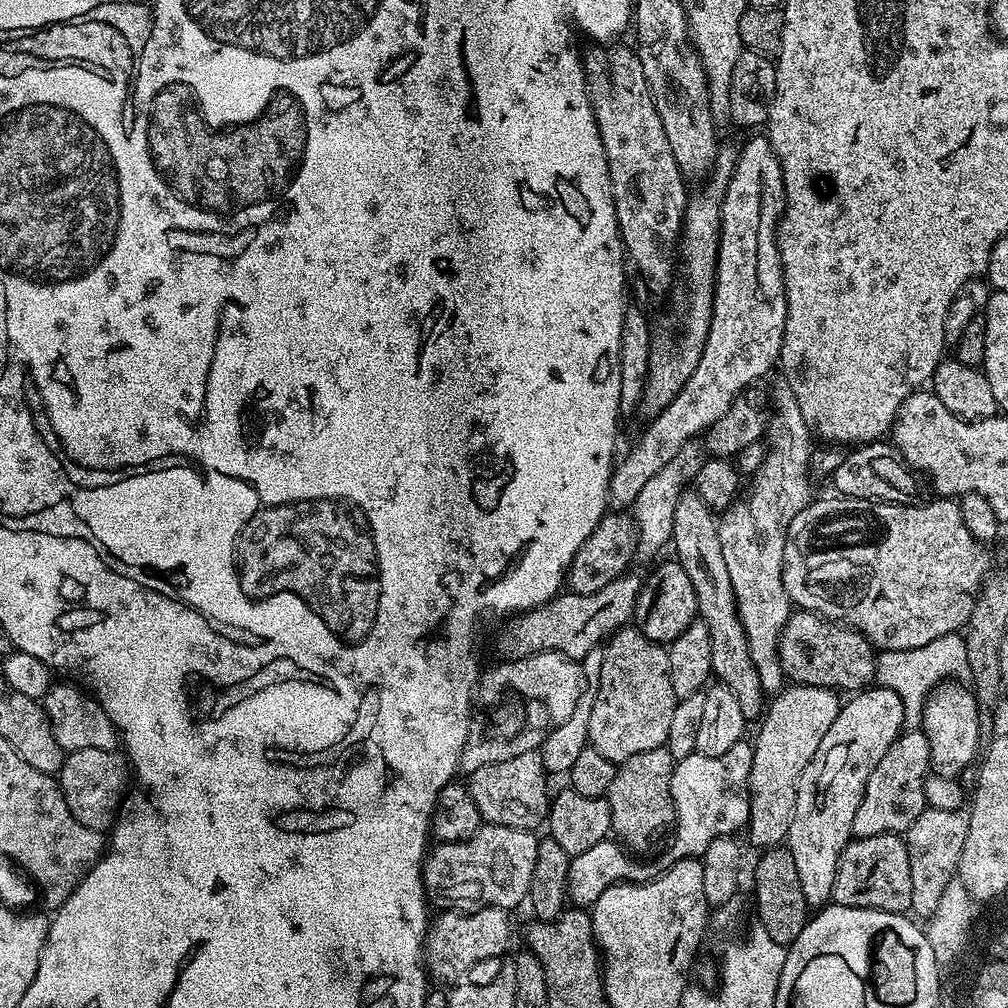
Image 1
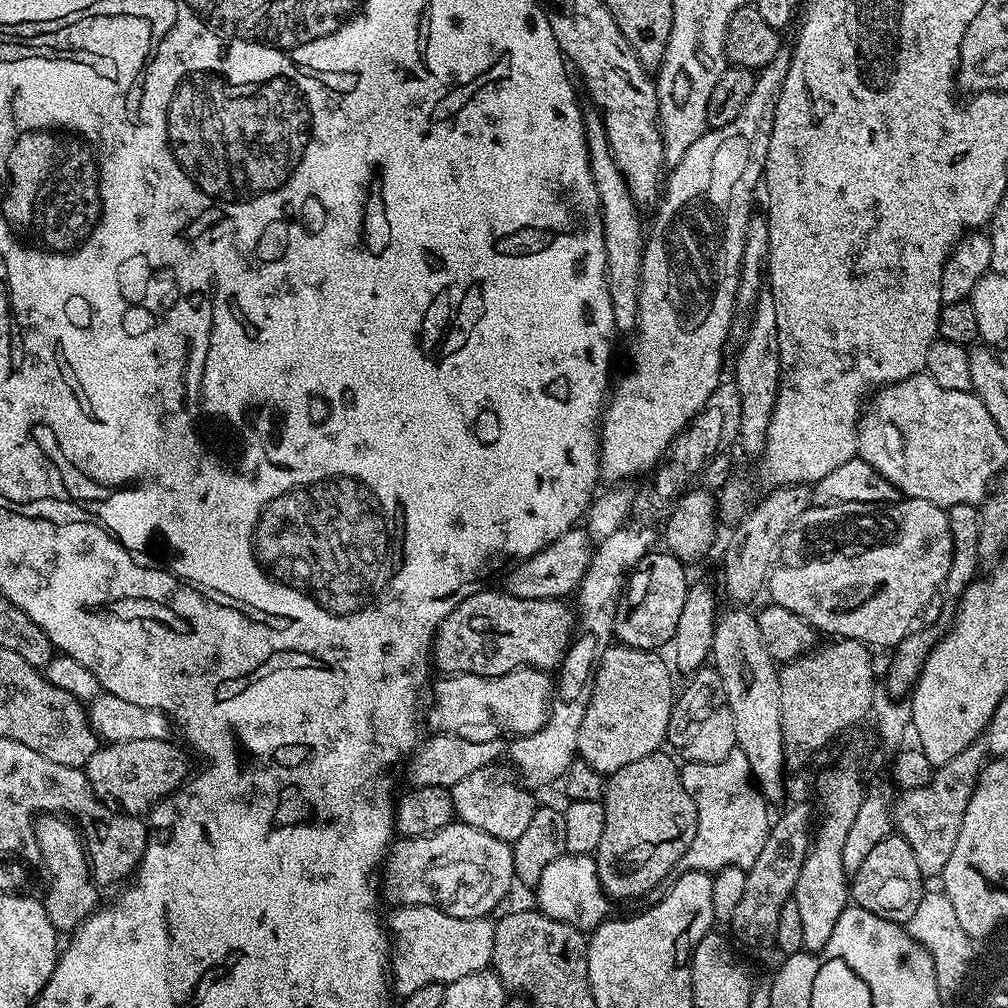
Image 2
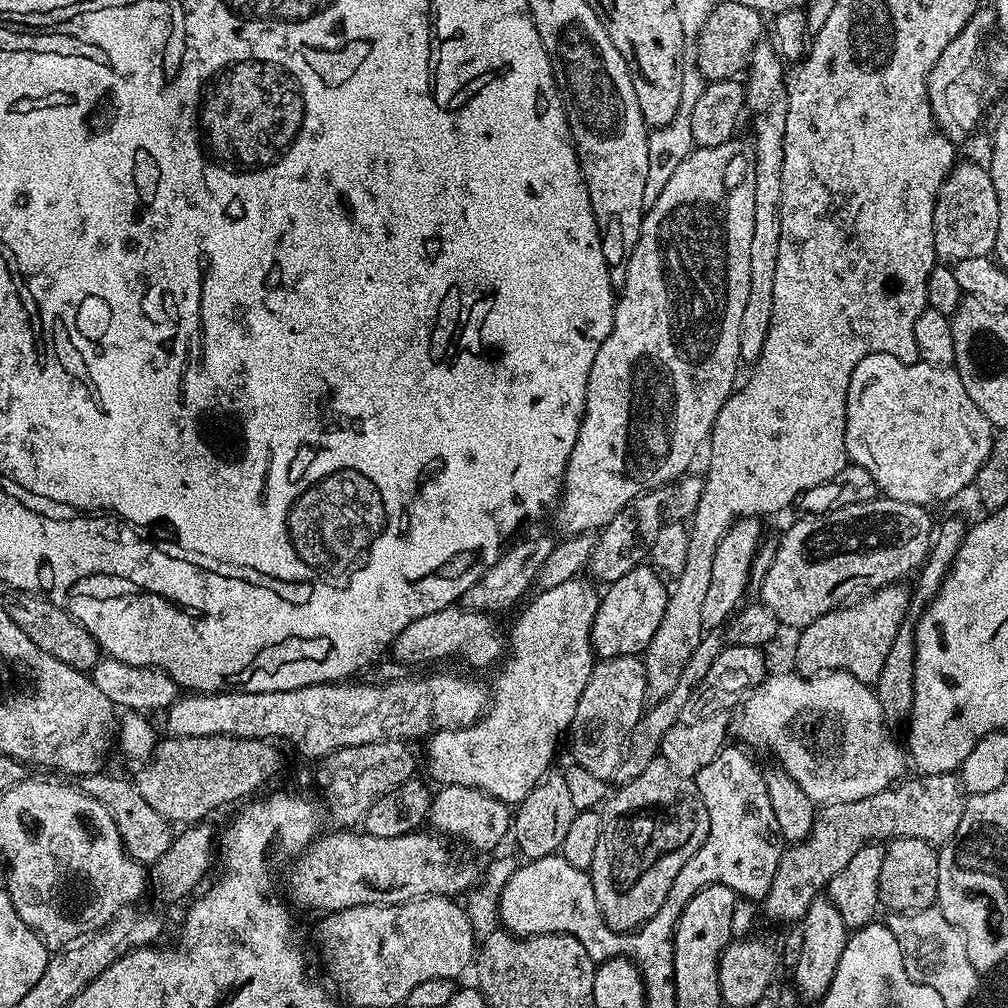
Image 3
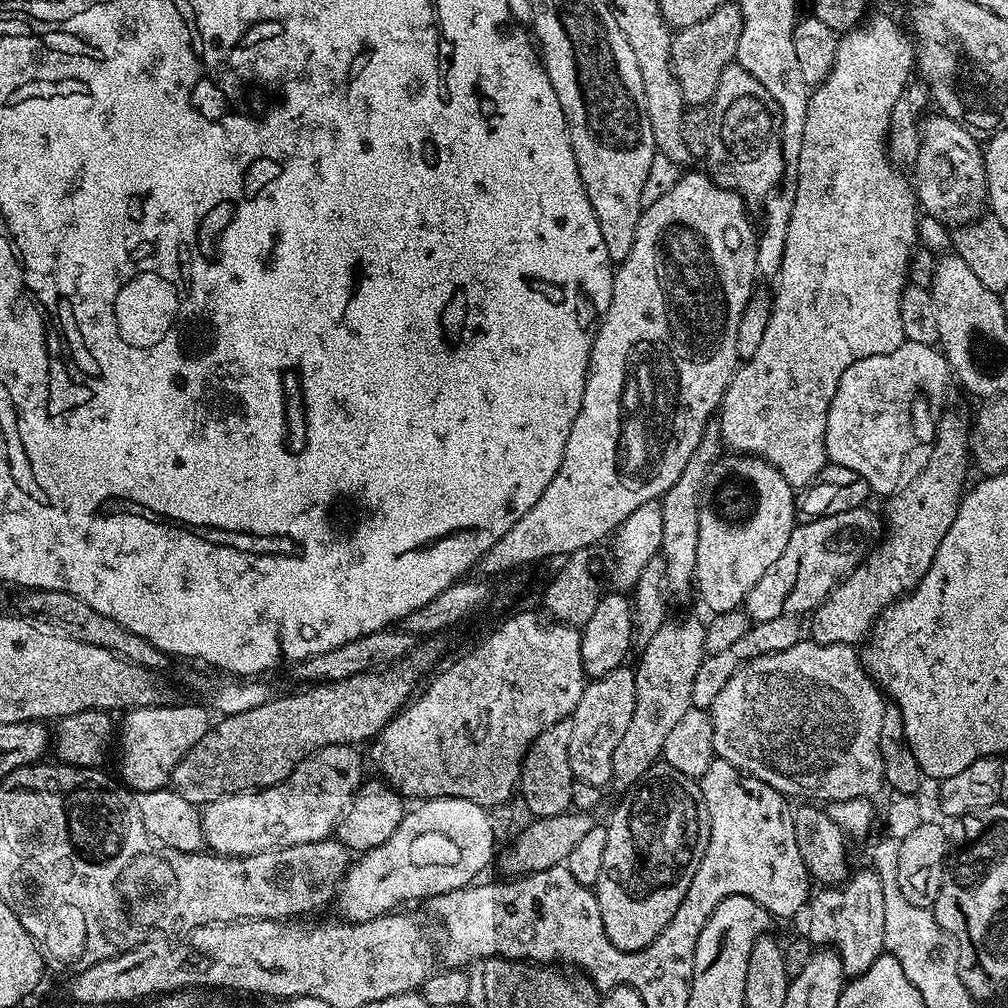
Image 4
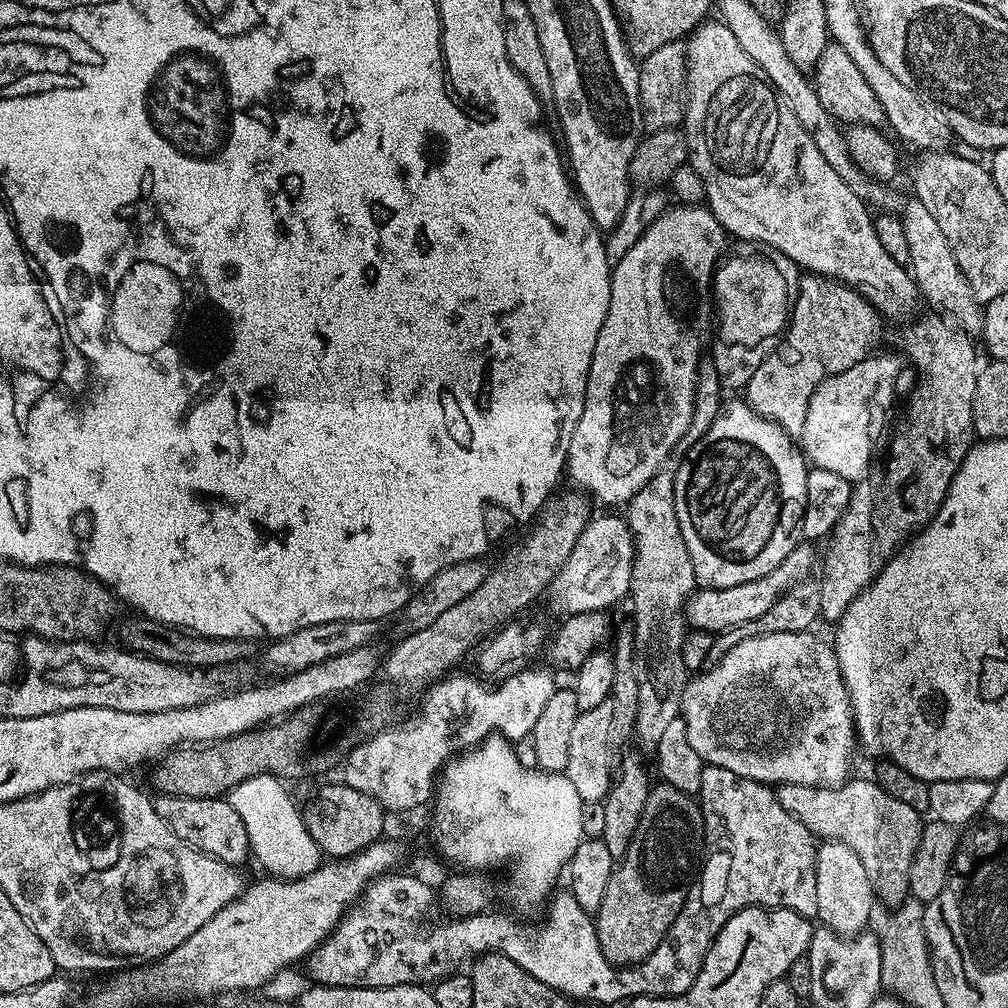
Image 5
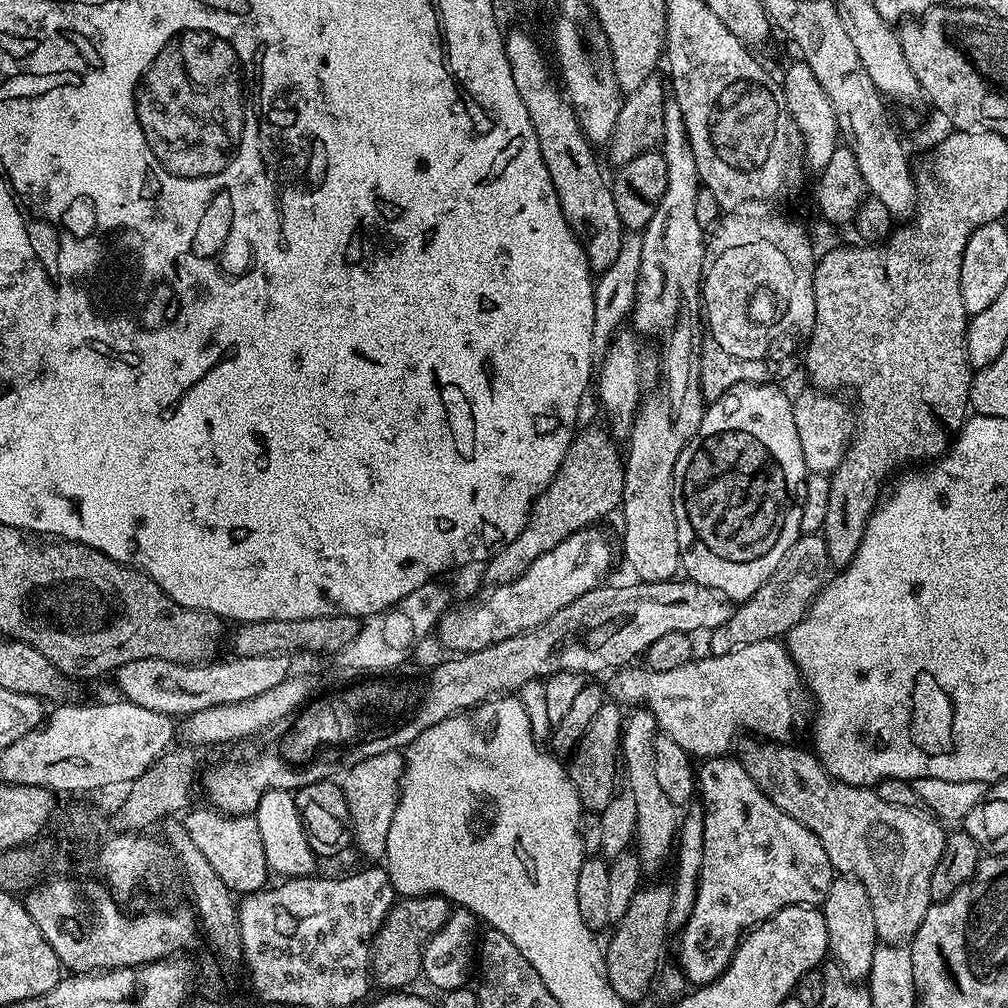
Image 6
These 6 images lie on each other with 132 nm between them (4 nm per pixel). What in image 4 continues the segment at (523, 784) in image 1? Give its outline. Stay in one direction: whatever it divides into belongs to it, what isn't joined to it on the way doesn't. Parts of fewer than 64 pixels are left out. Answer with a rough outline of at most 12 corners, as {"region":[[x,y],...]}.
{"region":[[421,800],[349,867],[334,908],[366,922],[469,887],[489,809]]}

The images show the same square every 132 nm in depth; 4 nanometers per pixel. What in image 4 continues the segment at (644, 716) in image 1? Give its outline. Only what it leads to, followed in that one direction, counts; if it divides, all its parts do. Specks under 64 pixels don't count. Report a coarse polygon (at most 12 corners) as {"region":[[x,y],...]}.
{"region":[[636,673],[589,679],[571,714],[570,770],[581,784],[612,783]]}

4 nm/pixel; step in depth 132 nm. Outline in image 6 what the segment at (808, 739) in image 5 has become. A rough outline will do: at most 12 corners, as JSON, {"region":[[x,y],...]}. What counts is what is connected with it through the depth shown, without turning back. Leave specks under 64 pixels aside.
{"region":[[779,639],[678,670],[625,666],[611,699],[693,758],[787,741],[802,677]]}

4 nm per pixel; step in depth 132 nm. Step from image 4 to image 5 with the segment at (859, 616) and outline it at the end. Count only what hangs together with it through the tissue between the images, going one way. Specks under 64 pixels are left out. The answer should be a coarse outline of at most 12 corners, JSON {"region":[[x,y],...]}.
{"region":[[900,336],[920,371],[892,460],[852,489],[818,576],[839,622],[934,518],[974,443],[976,348]]}

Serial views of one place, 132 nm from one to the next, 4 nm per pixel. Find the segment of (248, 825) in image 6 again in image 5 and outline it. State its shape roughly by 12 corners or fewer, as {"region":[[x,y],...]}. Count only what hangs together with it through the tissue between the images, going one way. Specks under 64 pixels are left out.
{"region":[[169,796],[158,818],[183,844],[233,866],[246,828],[225,798]]}

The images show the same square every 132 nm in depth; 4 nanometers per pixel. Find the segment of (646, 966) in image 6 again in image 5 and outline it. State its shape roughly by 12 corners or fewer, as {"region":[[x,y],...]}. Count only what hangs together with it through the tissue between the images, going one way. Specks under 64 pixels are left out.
{"region":[[661,783],[594,913],[611,964],[644,963],[705,851],[697,797]]}

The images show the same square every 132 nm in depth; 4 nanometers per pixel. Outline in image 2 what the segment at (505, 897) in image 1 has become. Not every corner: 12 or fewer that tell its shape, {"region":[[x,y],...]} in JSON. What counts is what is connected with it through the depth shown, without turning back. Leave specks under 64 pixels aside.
{"region":[[453,822],[400,838],[382,865],[392,906],[492,914],[513,845]]}

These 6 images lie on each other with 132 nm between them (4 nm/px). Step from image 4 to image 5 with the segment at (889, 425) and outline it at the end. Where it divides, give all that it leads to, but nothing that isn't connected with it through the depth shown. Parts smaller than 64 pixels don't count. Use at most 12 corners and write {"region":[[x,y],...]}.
{"region":[[901,357],[826,378],[799,447],[811,467],[869,475]]}

